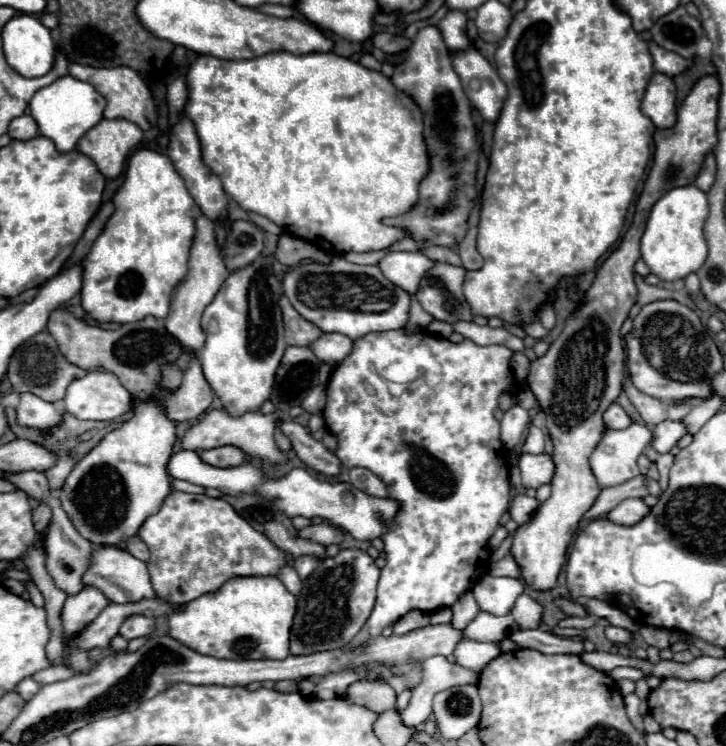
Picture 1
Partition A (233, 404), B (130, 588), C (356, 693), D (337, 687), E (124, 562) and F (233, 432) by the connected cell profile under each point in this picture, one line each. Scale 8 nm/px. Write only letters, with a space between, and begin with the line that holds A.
A
B E
C
D
F

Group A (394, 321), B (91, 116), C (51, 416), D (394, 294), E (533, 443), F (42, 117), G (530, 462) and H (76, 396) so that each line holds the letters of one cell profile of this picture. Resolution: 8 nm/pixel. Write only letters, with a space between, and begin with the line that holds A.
A D
B F
C
E
G
H

